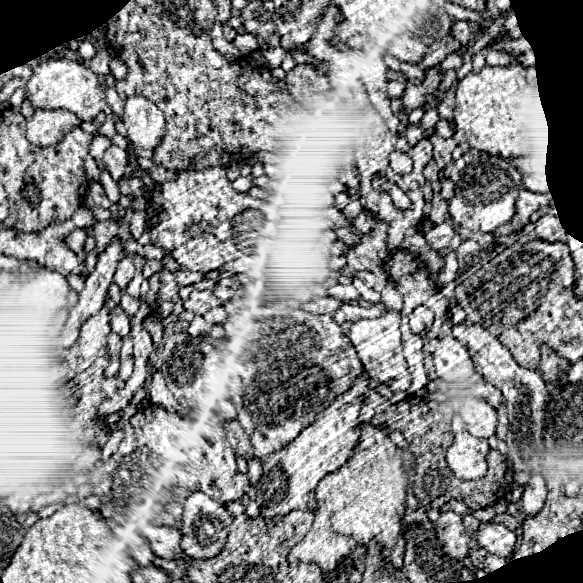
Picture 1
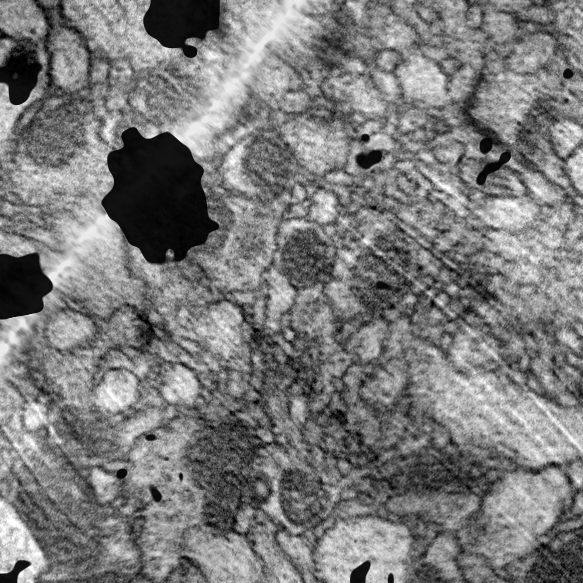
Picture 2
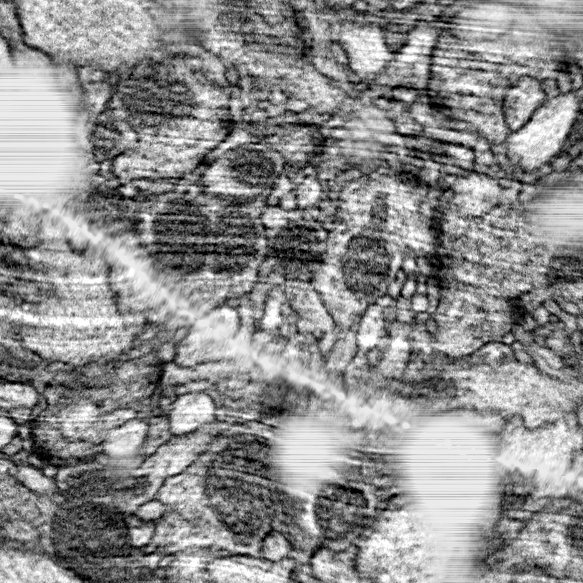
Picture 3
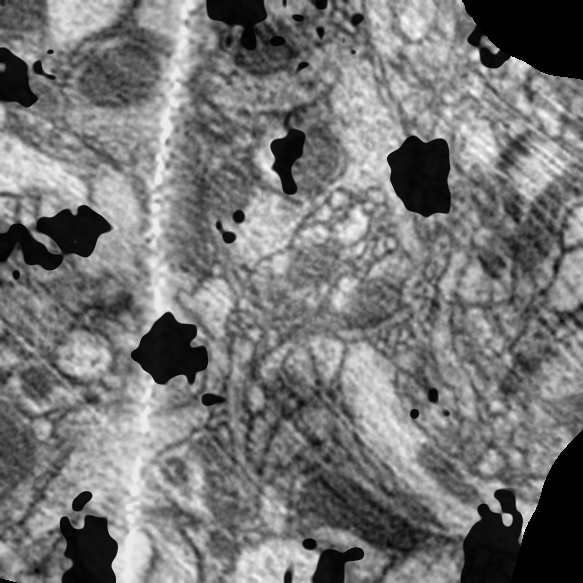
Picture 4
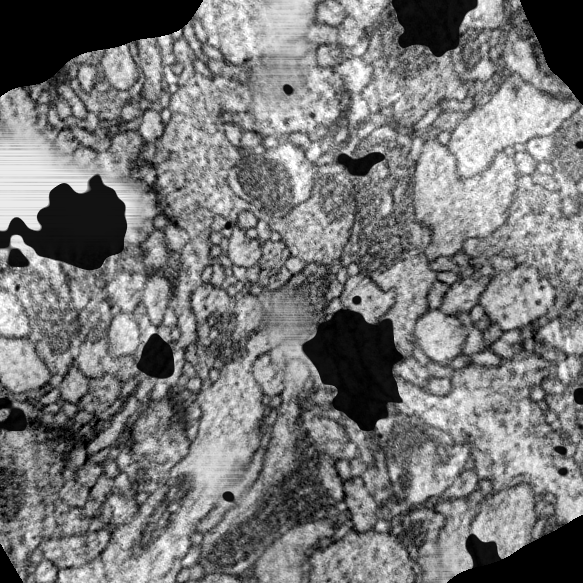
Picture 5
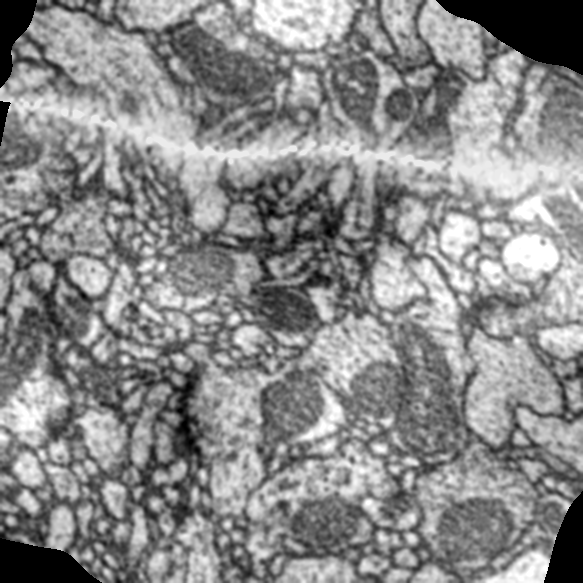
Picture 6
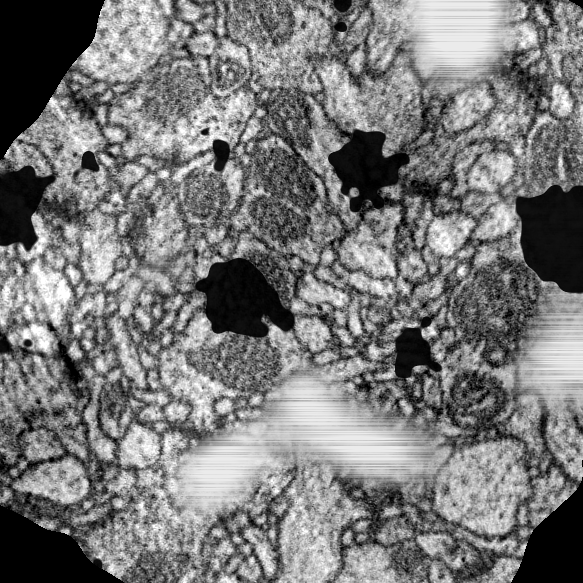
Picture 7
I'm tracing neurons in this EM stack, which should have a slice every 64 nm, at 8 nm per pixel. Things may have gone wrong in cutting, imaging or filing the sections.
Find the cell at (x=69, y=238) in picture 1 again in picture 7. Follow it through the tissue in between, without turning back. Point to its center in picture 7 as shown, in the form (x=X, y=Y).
(x=72, y=352)

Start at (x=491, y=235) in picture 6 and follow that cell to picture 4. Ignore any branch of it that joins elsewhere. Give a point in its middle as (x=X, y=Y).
(x=113, y=380)

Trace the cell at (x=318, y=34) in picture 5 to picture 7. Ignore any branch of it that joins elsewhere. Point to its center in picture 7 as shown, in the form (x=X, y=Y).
(x=179, y=31)

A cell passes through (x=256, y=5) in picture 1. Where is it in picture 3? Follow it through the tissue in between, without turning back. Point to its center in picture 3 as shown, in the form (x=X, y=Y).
(x=563, y=341)

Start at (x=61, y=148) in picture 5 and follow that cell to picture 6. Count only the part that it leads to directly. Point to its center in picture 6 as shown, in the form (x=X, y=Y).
(x=113, y=496)

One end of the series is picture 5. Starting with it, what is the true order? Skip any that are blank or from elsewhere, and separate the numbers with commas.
5, 4, 6, 2, 7, 3, 1

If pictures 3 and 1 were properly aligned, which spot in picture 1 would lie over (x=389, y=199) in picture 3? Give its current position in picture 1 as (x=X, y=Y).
(x=188, y=221)

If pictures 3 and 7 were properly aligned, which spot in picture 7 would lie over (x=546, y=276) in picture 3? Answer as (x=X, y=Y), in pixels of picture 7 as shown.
(x=183, y=550)

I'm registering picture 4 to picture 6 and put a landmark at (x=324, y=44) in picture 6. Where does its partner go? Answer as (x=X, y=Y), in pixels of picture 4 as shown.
(x=260, y=540)

